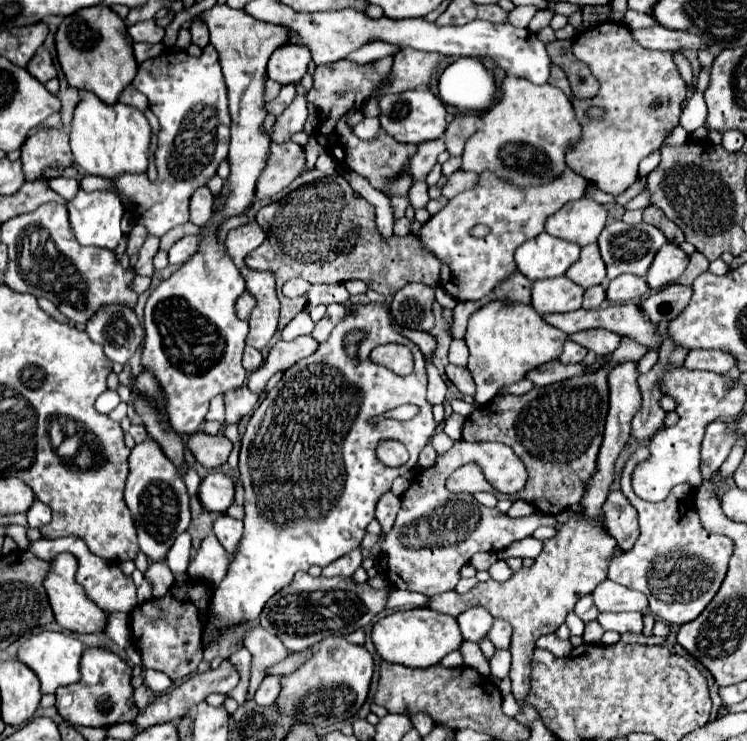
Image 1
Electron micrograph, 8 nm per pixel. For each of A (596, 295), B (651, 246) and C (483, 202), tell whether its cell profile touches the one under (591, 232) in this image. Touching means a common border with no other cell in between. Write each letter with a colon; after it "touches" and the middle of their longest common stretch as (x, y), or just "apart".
A: apart
B: touches (600, 232)
C: touches (559, 209)

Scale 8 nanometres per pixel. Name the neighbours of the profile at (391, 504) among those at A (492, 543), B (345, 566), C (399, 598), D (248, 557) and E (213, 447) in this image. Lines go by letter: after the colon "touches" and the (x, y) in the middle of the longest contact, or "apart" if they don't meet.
A: touches (395, 517)
B: apart
C: apart
D: touches (377, 502)
E: apart

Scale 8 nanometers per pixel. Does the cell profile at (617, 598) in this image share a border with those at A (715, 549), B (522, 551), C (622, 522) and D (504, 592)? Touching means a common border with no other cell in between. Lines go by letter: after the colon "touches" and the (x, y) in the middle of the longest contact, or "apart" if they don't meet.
A: touches (632, 589)
B: apart
C: apart
D: touches (598, 584)

